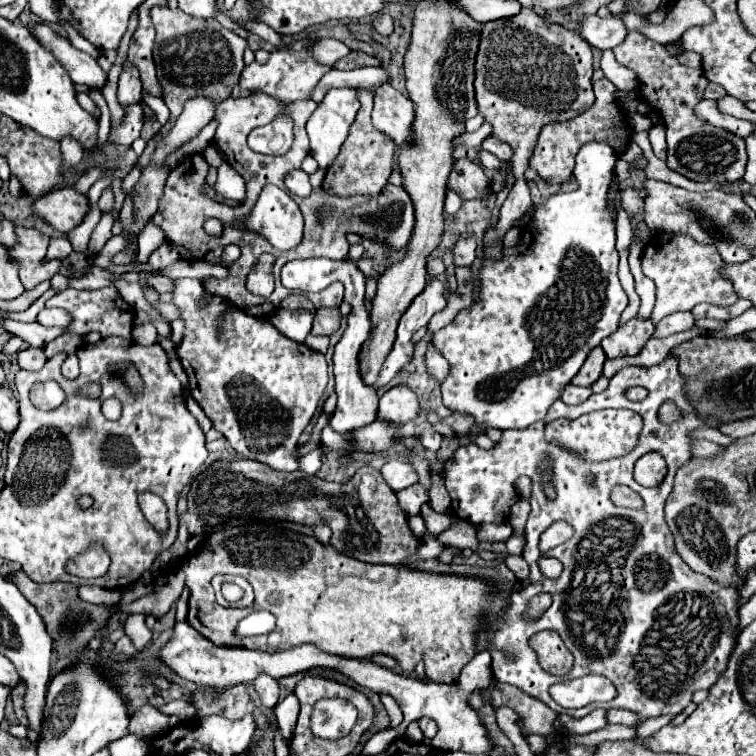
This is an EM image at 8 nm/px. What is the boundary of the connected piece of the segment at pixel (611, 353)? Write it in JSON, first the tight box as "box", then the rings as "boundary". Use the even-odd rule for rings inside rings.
{"box":[602,316,654,358],"boundary":[[[634,316],[632,320],[622,324],[612,336],[602,340],[602,350],[608,358],[636,356],[644,348],[652,330],[654,330],[652,322],[646,322],[640,316]]]}

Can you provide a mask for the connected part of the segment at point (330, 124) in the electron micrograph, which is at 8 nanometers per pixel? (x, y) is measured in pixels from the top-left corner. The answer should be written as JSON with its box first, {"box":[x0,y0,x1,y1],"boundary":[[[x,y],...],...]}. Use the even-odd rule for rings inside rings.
{"box":[306,88,360,170],"boundary":[[[332,88],[330,92],[326,92],[324,100],[318,104],[316,112],[310,116],[310,120],[306,124],[306,130],[310,136],[310,154],[318,162],[318,168],[326,170],[336,160],[336,156],[348,136],[348,128],[356,118],[358,108],[360,108],[360,102],[356,98],[354,88]]]}

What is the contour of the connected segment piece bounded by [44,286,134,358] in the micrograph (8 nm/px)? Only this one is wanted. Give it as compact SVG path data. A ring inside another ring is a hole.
M108 286L108 288L100 288L100 290L76 290L76 288L68 288L64 292L54 294L48 302L46 308L62 308L70 314L70 324L66 326L66 332L58 338L54 338L52 342L48 342L44 346L46 358L52 358L58 352L66 352L66 354L74 354L80 344L82 344L82 336L90 334L90 332L100 332L102 338L106 336L122 336L126 340L132 340L132 322L134 322L134 308L120 296L118 288Z

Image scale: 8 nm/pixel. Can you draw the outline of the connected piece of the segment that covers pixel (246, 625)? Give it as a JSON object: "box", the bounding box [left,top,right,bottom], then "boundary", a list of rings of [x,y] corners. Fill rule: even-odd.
{"box":[234,610,276,640],"boundary":[[[262,610],[262,612],[252,612],[244,620],[240,620],[234,634],[238,640],[244,640],[244,638],[256,636],[256,634],[268,634],[274,630],[274,626],[276,626],[274,616],[266,610]]]}

